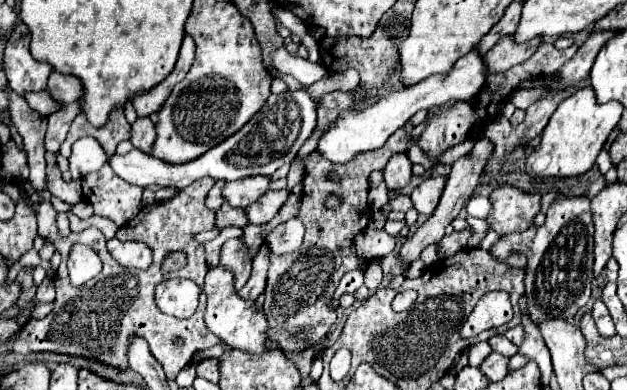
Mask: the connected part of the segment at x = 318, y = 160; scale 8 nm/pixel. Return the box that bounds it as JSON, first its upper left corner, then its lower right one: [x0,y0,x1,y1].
[263,128,409,353]

